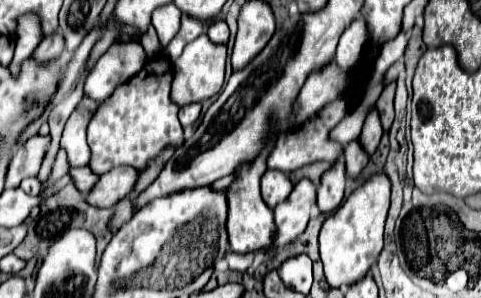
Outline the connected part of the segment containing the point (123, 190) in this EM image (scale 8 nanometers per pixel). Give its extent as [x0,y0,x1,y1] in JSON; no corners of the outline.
[87,166,137,208]

